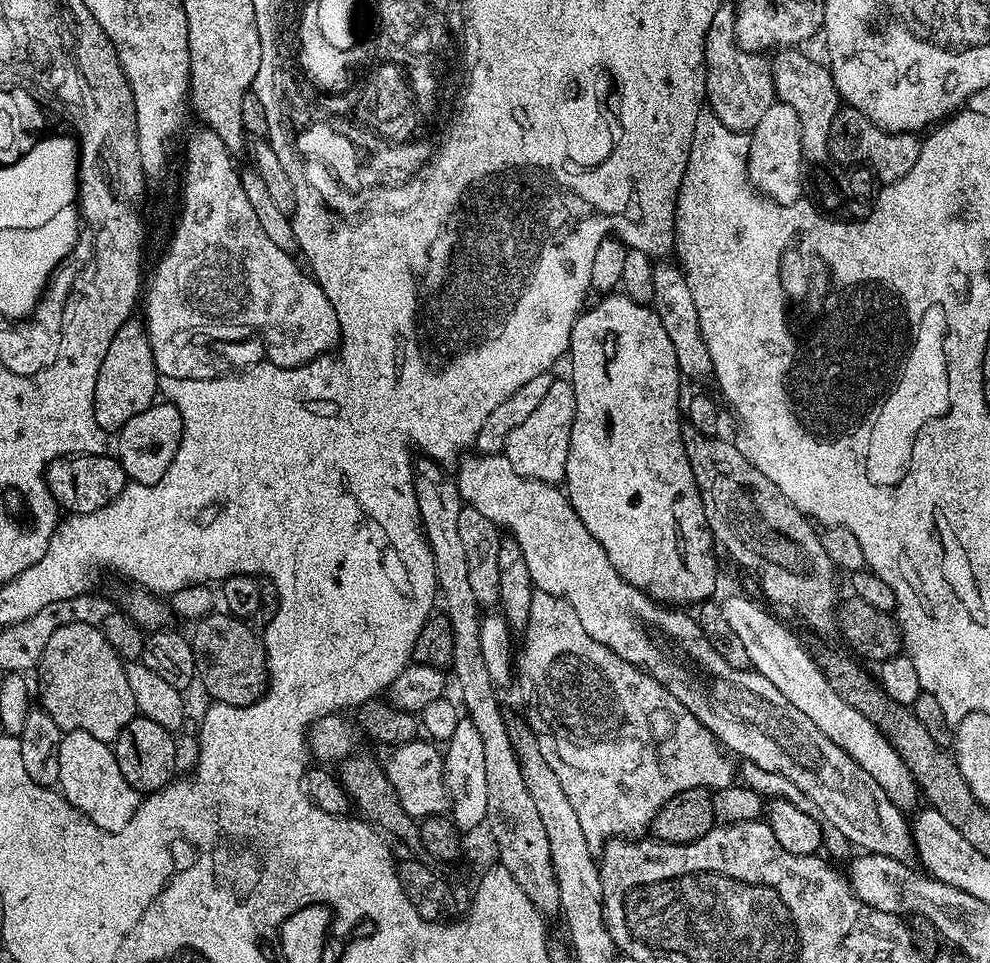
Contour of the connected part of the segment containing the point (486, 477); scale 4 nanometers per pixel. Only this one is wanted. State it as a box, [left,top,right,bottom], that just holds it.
[454,454,913,862]

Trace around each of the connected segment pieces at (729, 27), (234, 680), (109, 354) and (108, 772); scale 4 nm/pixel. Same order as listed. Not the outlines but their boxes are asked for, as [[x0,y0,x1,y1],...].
[[704,2,776,134],[190,610,268,708],[92,319,158,429],[57,730,140,833]]

